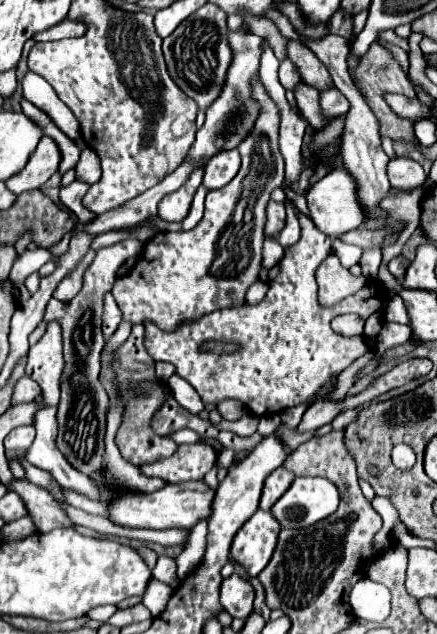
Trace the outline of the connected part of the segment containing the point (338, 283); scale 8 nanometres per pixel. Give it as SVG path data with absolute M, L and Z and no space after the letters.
M329 254L327 260L321 262L321 266L315 272L317 284L319 284L319 302L321 306L333 306L339 300L355 294L365 286L365 278L355 278L347 268L341 266L339 258L335 254Z

